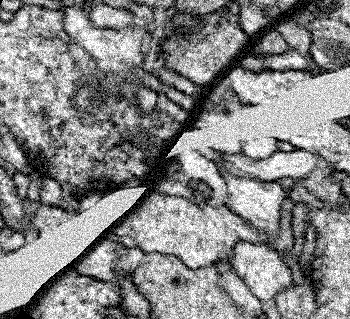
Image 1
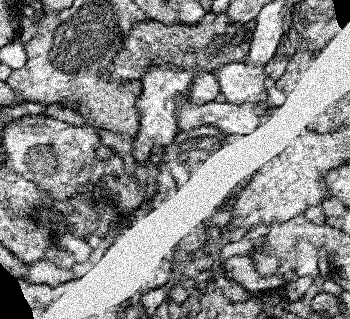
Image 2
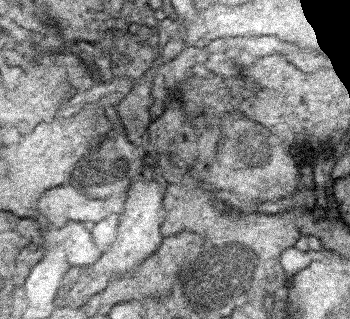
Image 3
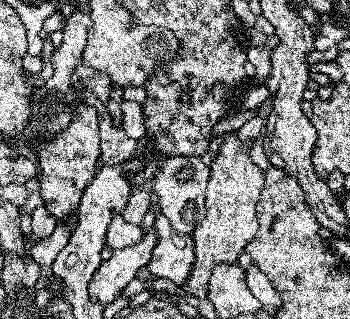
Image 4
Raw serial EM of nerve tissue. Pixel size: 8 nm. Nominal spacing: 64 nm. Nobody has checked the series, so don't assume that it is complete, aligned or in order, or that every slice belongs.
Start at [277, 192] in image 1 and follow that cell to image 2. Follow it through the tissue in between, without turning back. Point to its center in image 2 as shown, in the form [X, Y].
[231, 118]

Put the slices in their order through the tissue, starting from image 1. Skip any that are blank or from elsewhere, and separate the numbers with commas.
1, 4, 3, 2

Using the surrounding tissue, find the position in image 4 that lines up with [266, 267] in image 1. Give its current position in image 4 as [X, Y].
[223, 291]

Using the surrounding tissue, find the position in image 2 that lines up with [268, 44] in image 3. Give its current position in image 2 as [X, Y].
[34, 274]

